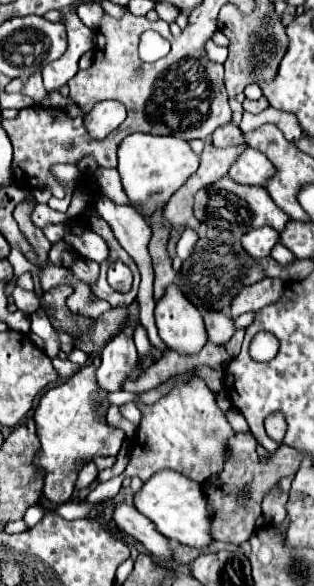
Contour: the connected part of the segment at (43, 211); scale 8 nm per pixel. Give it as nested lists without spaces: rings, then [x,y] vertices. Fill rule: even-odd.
[[[36,203],[31,214],[32,222],[39,228],[49,224],[63,223],[67,220],[65,213],[51,209],[47,204]]]

